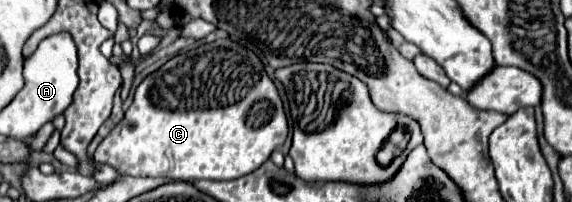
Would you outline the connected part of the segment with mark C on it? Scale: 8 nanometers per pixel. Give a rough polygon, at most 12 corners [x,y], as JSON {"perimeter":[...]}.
{"perimeter":[[227,38],[137,86],[93,160],[123,176],[235,180],[289,134]]}

